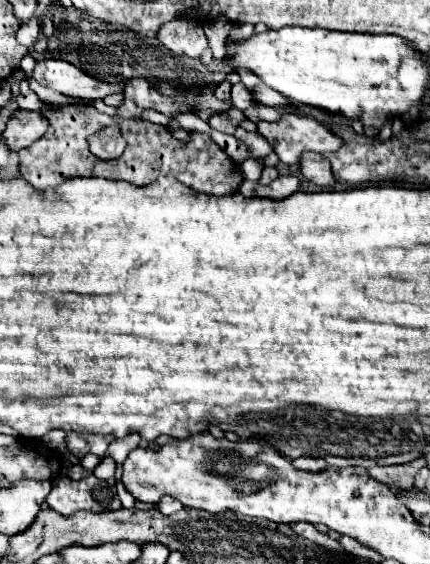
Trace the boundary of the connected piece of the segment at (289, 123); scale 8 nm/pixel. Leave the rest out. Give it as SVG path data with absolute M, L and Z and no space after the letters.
M284 113L274 123L266 121L266 131L264 131L264 121L260 121L256 127L258 127L258 133L266 137L266 141L272 145L280 161L286 165L296 165L298 157L304 151L326 153L342 147L340 137L330 133L316 119L304 117L304 115Z

